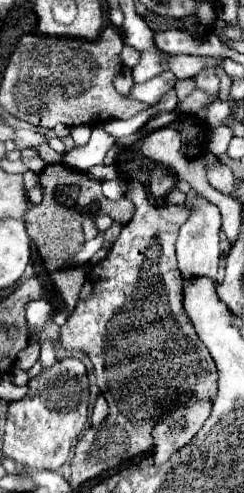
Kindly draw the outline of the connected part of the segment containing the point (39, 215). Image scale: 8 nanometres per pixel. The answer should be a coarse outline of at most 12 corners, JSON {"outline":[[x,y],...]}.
{"outline":[[47,165],[43,203],[27,231],[65,307],[75,309],[85,271],[73,261],[85,217],[133,217],[101,181]]}

